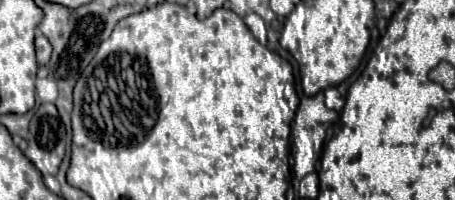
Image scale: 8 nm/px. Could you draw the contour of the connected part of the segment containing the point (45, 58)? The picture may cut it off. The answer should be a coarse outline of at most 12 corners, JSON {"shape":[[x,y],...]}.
{"shape":[[36,31],[38,65],[48,65],[52,45]]}

